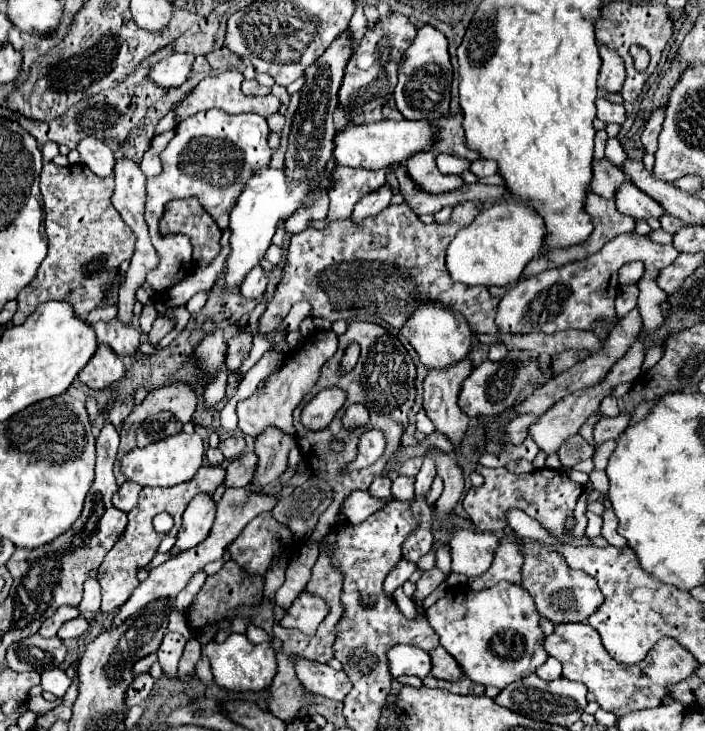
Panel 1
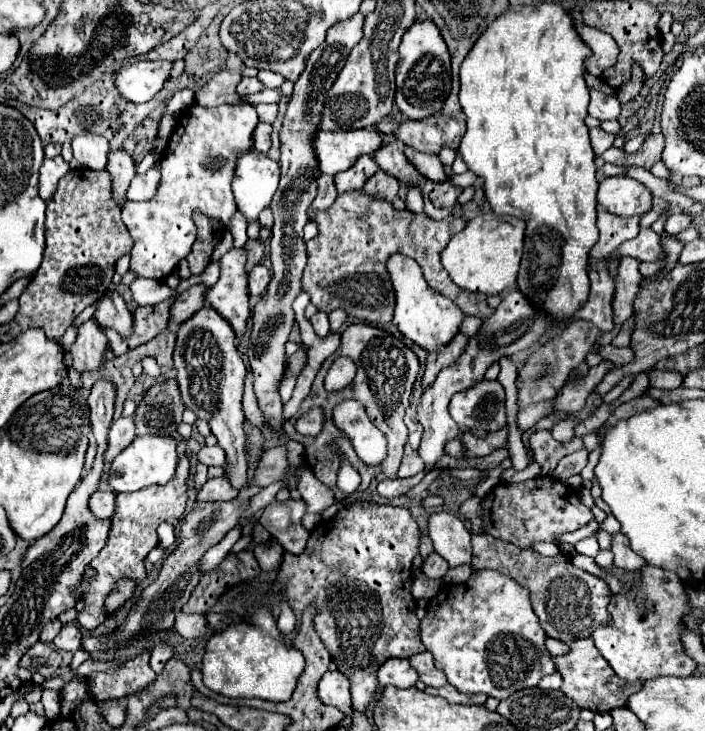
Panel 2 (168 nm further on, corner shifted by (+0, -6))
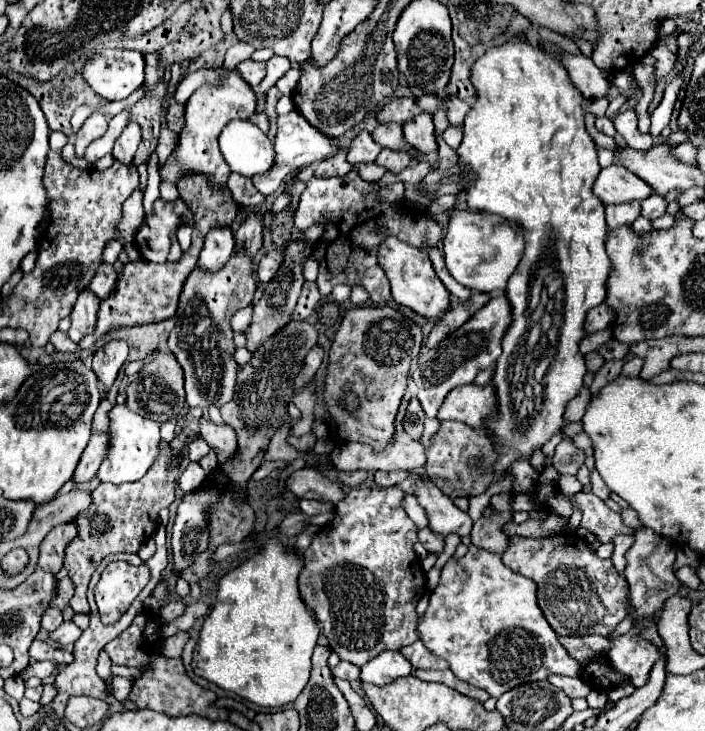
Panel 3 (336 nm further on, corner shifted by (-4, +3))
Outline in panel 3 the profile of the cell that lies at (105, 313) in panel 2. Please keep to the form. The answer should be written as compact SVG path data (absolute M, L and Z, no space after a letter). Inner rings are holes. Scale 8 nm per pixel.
M101 264L101 268L97 268L97 276L93 278L93 284L89 284L89 288L97 294L97 298L105 300L107 296L111 296L117 288L117 278L119 274L115 272L115 268L111 264Z

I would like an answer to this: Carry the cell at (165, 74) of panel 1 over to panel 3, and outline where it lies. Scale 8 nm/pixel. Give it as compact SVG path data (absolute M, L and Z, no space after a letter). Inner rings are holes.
M103 50L83 68L89 86L105 100L125 100L145 82L145 56L133 50Z

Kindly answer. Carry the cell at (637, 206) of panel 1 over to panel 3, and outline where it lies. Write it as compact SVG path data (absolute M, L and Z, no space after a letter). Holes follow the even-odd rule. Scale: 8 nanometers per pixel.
M611 164L609 168L603 168L593 184L595 196L601 198L601 202L607 204L623 204L633 200L645 200L653 194L653 188L645 184L637 174L627 170L623 164Z

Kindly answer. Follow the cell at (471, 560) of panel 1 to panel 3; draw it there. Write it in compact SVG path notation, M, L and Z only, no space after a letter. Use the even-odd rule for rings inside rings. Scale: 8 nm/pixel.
M419 482L415 496L419 504L425 508L429 518L429 528L441 536L457 534L457 536L469 536L473 520L467 512L461 512L453 506L451 498L445 496L441 490L435 488L433 482Z

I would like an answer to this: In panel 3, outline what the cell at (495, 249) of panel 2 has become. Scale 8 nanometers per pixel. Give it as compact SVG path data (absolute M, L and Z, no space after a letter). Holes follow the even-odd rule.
M451 210L449 234L445 234L443 240L443 254L447 270L463 286L479 292L505 290L509 276L515 272L523 256L523 248L525 240L521 236L521 226L517 222L507 222L497 215L485 212Z

